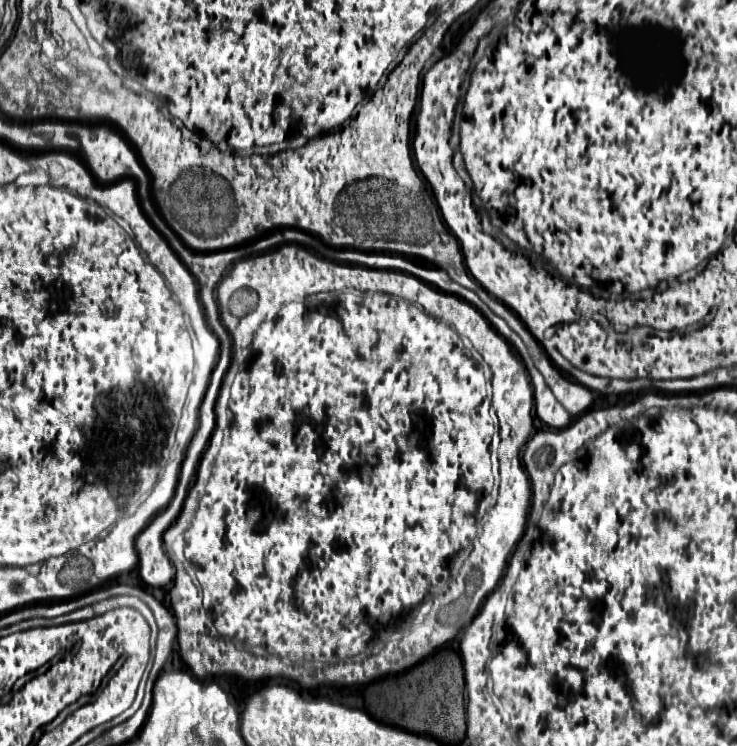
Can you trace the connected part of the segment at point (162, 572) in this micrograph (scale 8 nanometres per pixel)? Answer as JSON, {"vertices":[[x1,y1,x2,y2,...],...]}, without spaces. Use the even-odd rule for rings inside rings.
{"vertices":[[150,541,150,543,136,543,136,551,140,555,140,577,150,587,164,587,174,577,174,565,166,557,162,543]]}

